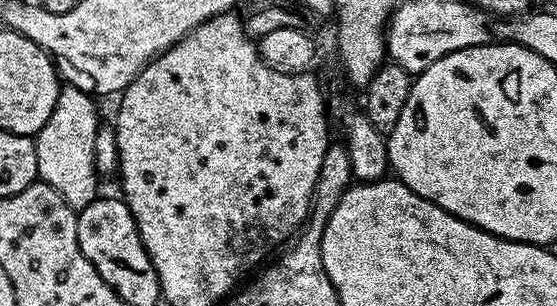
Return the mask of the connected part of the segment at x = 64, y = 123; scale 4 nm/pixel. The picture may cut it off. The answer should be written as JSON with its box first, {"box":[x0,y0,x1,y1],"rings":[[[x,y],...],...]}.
{"box":[34,85,102,211],"rings":[[[65,85],[61,89],[58,100],[54,104],[54,112],[50,112],[50,120],[46,120],[46,124],[38,133],[34,135],[36,144],[36,155],[38,156],[38,178],[50,188],[54,188],[54,192],[58,192],[58,196],[62,196],[62,200],[66,200],[66,204],[74,211],[81,211],[87,208],[91,202],[95,202],[98,197],[96,191],[96,180],[98,173],[95,166],[95,133],[102,123],[102,117],[96,111],[97,99],[79,90],[77,86]]]}

